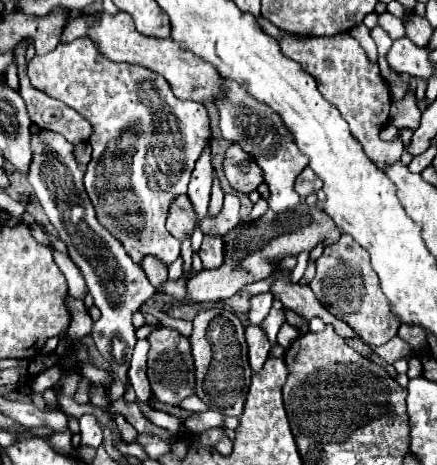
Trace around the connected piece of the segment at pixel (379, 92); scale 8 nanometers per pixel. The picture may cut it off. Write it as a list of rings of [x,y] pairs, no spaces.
[[[339,33],[333,37],[307,37],[307,39],[279,39],[281,51],[287,53],[293,61],[301,63],[301,67],[311,73],[317,79],[319,91],[331,101],[343,115],[343,119],[349,123],[353,137],[363,145],[363,151],[369,159],[377,163],[377,167],[385,167],[387,163],[399,161],[403,153],[401,138],[396,137],[392,141],[379,139],[379,131],[389,121],[389,107],[391,107],[391,95],[389,87],[383,81],[379,67],[371,65],[365,51],[361,49],[359,41],[353,39],[349,33]]]

